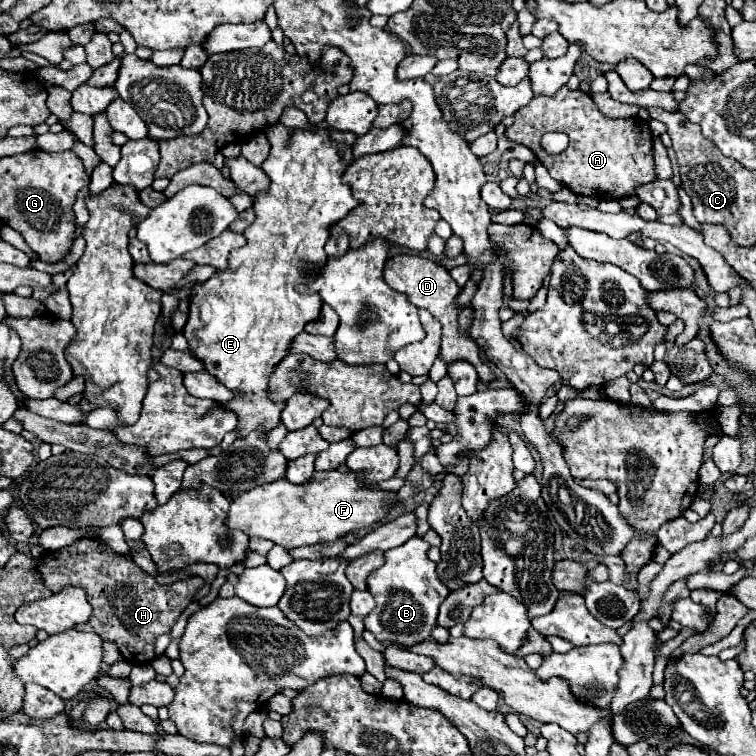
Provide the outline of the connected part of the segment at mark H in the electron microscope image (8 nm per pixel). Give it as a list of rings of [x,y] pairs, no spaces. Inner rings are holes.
[[[77,540],[75,544],[45,554],[39,562],[39,572],[45,578],[45,586],[51,592],[59,592],[65,586],[81,586],[87,590],[87,598],[93,606],[93,614],[87,624],[79,624],[79,630],[91,630],[101,640],[117,644],[123,660],[129,664],[149,664],[155,658],[153,642],[157,636],[171,632],[181,612],[193,602],[193,596],[203,588],[203,578],[191,576],[173,586],[159,586],[155,578],[143,572],[129,554],[113,552],[103,540]]]

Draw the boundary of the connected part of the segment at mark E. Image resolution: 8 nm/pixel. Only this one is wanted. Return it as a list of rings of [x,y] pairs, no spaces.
[[[273,124],[267,132],[267,138],[271,142],[271,154],[261,168],[269,176],[271,186],[253,202],[255,222],[243,232],[247,246],[231,252],[227,268],[217,270],[215,278],[211,276],[211,280],[207,280],[205,284],[191,288],[189,320],[183,328],[189,350],[197,360],[203,362],[205,372],[211,372],[211,376],[215,376],[219,384],[235,392],[235,396],[221,406],[237,414],[237,438],[247,436],[259,426],[263,428],[263,432],[279,426],[279,412],[283,410],[285,402],[273,402],[269,398],[269,378],[275,366],[289,354],[293,338],[303,332],[305,324],[315,322],[321,310],[319,294],[299,294],[295,292],[295,284],[305,280],[305,276],[311,278],[311,272],[325,264],[327,254],[323,246],[329,238],[329,226],[347,216],[357,206],[357,200],[351,194],[351,186],[341,178],[345,168],[349,166],[351,154],[345,154],[345,158],[341,160],[339,150],[345,144],[333,142],[327,130],[293,130],[293,134],[287,134],[287,128],[283,124]]]

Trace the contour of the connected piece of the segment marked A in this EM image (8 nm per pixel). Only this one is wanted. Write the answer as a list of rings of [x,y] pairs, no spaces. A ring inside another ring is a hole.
[[[563,86],[555,96],[537,96],[533,98],[525,108],[521,108],[519,112],[515,112],[515,122],[511,128],[505,130],[507,140],[513,140],[517,144],[527,146],[537,160],[549,170],[551,178],[559,180],[561,184],[565,184],[569,190],[573,190],[575,194],[585,194],[585,196],[593,196],[599,200],[613,200],[613,198],[625,198],[635,194],[635,186],[637,184],[647,184],[651,180],[655,180],[655,168],[653,168],[653,148],[651,148],[651,130],[649,130],[649,122],[641,120],[641,118],[607,118],[599,112],[599,108],[595,106],[595,102],[591,100],[589,94],[575,90],[571,92],[567,86]],[[545,132],[565,132],[569,136],[569,146],[565,148],[565,152],[561,152],[559,156],[551,156],[547,152],[543,152],[541,148],[541,136]]]

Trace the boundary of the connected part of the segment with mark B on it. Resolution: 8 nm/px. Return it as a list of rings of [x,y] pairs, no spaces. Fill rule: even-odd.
[[[413,536],[399,548],[385,552],[383,566],[369,574],[367,590],[375,598],[375,608],[367,614],[365,628],[373,632],[379,642],[391,640],[397,646],[409,648],[411,644],[429,638],[431,628],[437,626],[439,604],[447,598],[449,590],[441,580],[437,580],[435,562],[427,558],[427,550],[429,544],[423,538]]]

